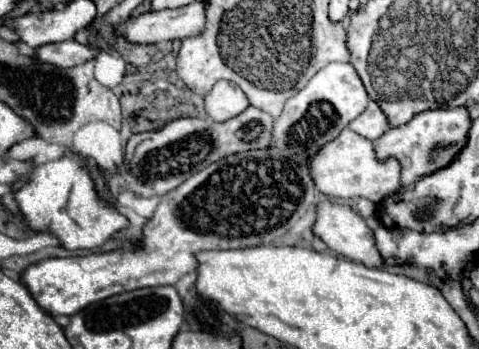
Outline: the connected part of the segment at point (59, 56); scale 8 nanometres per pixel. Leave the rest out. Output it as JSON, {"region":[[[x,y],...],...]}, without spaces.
{"region":[[[63,41],[63,43],[49,43],[49,45],[37,47],[33,61],[67,69],[93,59],[97,53],[99,49],[93,49],[89,45],[81,45],[77,41]]]}

